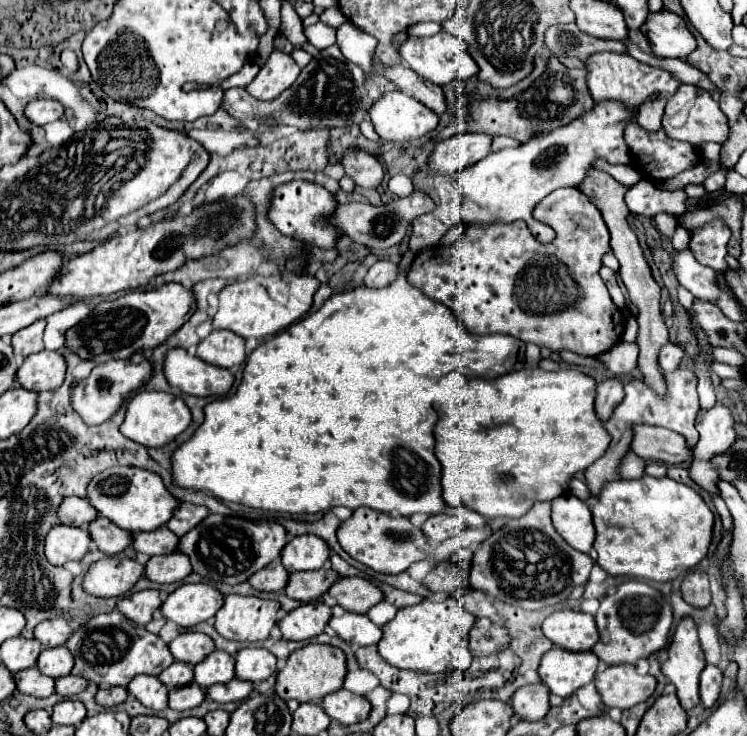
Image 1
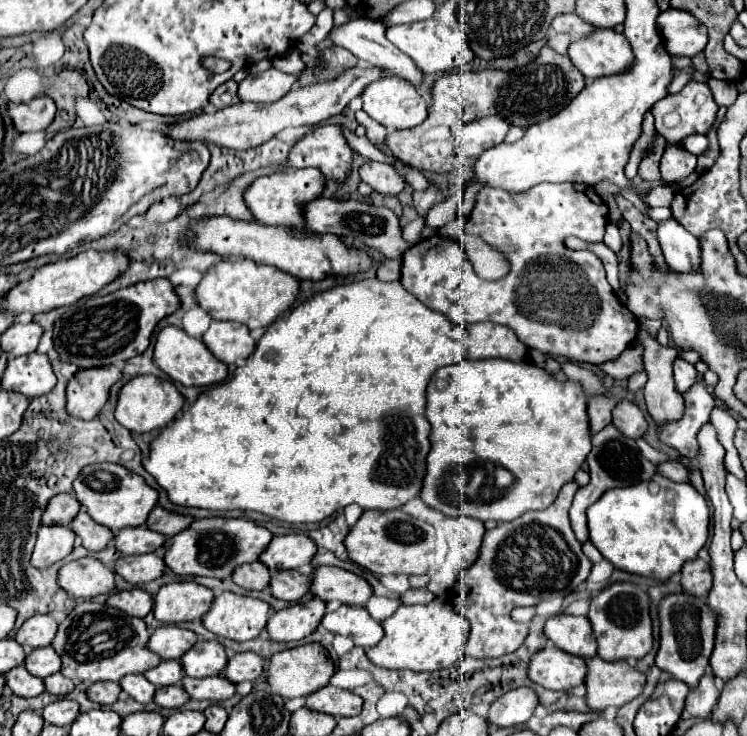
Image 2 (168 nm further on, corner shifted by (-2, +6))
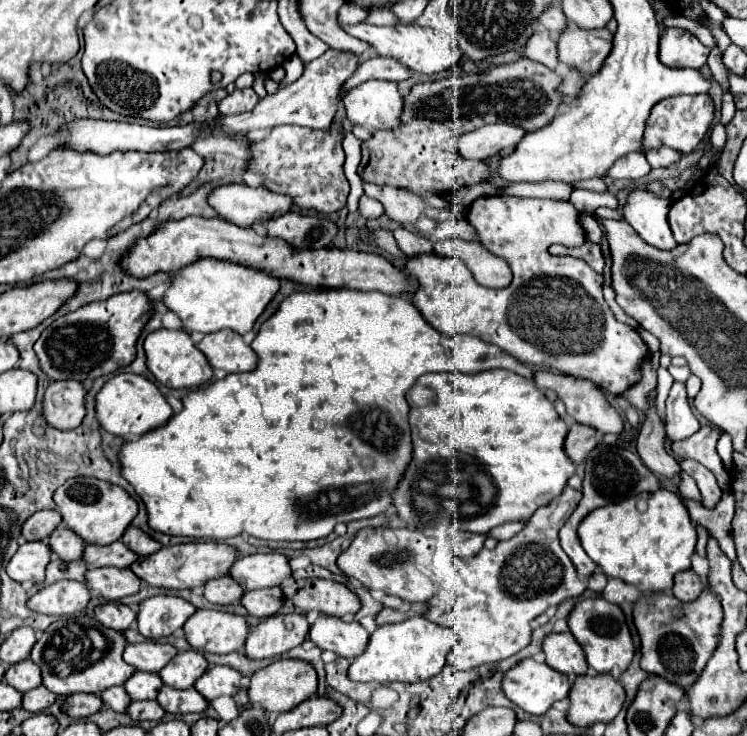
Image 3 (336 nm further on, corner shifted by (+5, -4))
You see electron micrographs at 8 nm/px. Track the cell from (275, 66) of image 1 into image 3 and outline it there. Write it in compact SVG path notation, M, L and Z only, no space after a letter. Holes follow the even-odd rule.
M249 87L249 89L235 89L231 95L227 95L219 103L219 113L221 115L237 115L251 111L259 103L259 95Z

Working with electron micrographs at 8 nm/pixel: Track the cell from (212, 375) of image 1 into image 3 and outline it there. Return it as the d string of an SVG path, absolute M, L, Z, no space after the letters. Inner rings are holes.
M159 329L149 333L145 339L145 353L147 353L149 371L165 387L195 389L213 377L213 367L209 365L207 357L197 349L197 345L191 341L191 337L185 331Z

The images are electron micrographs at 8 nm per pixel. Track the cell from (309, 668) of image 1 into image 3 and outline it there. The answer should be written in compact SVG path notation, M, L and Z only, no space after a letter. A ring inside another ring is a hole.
M279 659L279 661L273 661L271 665L259 669L251 677L249 701L261 705L267 711L289 711L289 709L297 707L299 703L303 703L305 699L309 699L311 695L315 695L317 685L319 685L317 671L311 663L301 661L301 659Z

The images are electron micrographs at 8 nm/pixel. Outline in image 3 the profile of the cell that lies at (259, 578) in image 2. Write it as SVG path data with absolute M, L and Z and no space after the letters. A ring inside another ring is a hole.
M223 575L223 577L211 579L205 583L205 599L209 599L211 603L229 605L235 601L241 601L243 593L245 591L241 589L241 585L231 575Z

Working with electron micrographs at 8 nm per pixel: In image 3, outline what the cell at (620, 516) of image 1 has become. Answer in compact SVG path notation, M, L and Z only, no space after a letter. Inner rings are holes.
M659 489L651 493L647 500L647 509L639 511L635 499L611 503L607 507L599 507L591 511L579 525L579 539L587 555L601 567L607 577L623 579L629 585L635 585L641 591L665 591L673 587L673 575L677 571L691 569L691 555L695 553L697 545L697 529L683 507L681 499L667 489Z

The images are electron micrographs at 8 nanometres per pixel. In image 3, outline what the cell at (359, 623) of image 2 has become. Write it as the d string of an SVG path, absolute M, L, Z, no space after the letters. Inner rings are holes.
M321 615L313 623L309 639L317 647L329 649L339 657L355 659L365 651L369 643L369 633L357 621L343 621L339 617Z

